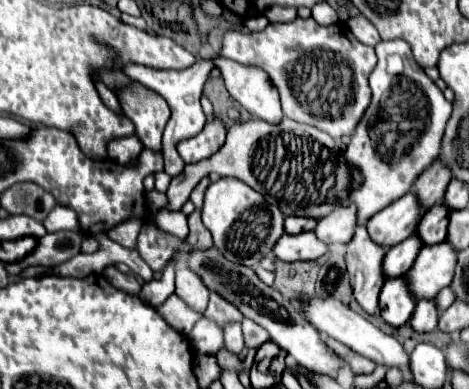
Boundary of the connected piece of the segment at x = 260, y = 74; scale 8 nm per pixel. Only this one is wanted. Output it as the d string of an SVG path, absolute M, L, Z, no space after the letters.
M212 58L214 66L222 72L230 96L240 102L252 116L266 122L280 122L282 108L278 90L272 86L268 74L254 66L242 66L228 58Z

